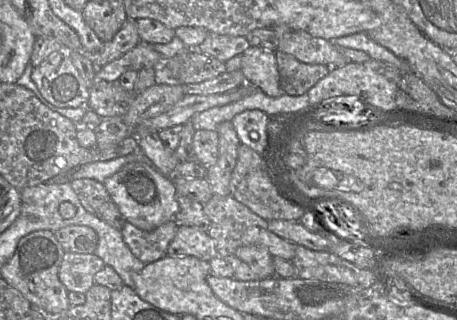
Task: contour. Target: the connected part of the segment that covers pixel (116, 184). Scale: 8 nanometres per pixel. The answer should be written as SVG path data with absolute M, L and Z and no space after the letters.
M126 164L103 184L126 221L141 230L152 231L172 221L179 210L174 182L161 174L152 164Z

